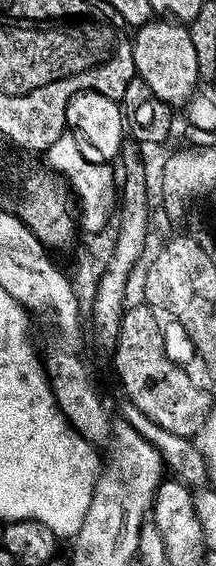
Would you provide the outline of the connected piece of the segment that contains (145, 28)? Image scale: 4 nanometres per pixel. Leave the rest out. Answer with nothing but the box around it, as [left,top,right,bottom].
[132,20,200,108]

